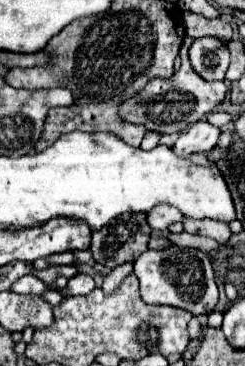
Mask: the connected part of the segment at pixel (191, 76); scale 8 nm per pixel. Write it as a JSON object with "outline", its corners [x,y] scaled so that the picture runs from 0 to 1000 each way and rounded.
{"outline":[[[755,98],[739,123],[731,153],[739,158],[739,186],[714,197],[698,213],[624,213],[600,224],[600,235],[551,257],[543,268],[510,273],[494,284],[486,311],[502,328],[543,333],[543,339],[584,339],[600,355],[633,355],[649,366],[698,366],[698,361],[747,361],[771,339],[820,328],[829,317],[861,311],[869,295],[886,295],[918,262],[927,262],[927,230],[902,219],[820,219],[804,197],[788,197],[771,175],[767,139],[788,117],[788,104]]]}

